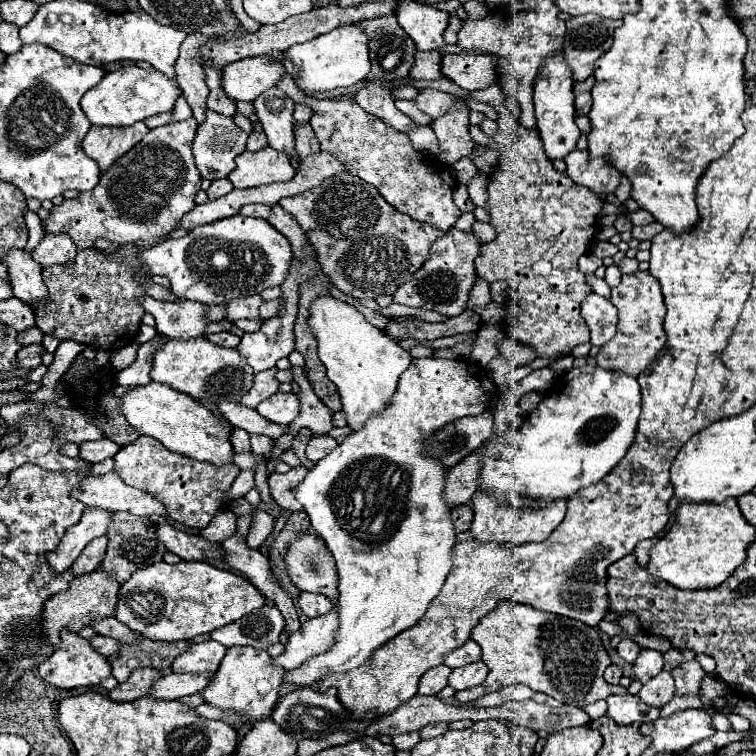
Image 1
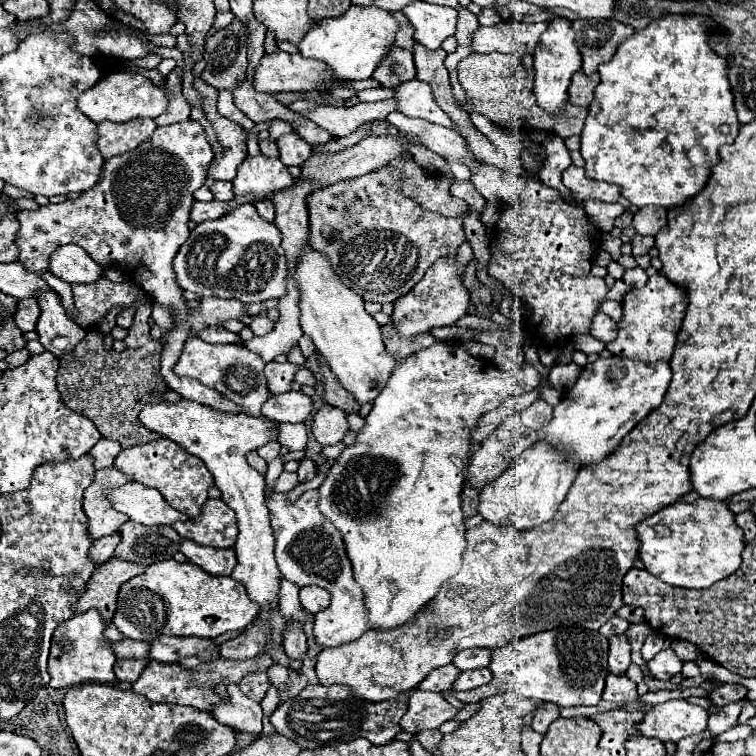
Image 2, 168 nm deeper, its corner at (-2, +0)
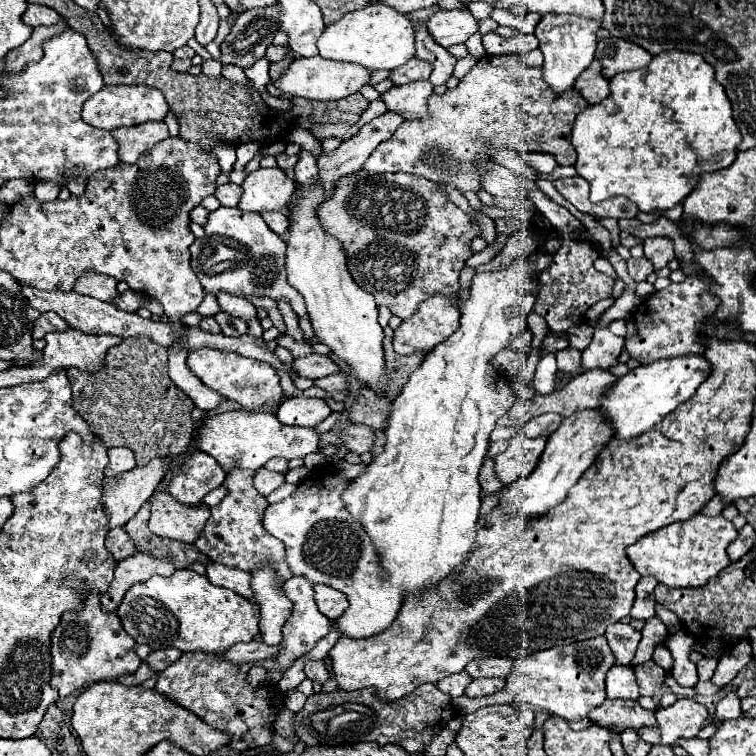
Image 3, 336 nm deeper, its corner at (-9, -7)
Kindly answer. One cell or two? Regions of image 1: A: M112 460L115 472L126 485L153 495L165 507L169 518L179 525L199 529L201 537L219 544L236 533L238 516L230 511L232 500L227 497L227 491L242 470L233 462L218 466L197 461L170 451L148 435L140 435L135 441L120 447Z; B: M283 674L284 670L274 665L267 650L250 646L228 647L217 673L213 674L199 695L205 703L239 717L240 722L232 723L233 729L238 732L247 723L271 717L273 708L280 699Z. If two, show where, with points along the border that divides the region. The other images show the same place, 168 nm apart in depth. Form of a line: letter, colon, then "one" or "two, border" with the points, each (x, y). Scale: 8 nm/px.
A: two, border (229, 510), (219, 511), (199, 530)
B: one

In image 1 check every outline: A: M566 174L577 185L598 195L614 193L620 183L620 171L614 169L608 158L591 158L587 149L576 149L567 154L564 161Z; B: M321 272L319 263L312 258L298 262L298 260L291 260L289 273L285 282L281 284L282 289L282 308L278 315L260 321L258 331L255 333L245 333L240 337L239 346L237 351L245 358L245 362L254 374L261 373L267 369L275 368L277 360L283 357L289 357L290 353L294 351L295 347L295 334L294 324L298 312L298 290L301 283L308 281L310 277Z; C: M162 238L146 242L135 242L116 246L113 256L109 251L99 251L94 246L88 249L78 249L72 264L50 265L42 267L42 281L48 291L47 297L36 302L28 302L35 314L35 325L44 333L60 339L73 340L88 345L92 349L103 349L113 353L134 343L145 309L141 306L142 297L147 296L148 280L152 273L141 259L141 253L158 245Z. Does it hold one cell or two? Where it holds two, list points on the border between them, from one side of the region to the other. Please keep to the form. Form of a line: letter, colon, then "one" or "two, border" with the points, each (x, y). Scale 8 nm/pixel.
A: one
B: one
C: one

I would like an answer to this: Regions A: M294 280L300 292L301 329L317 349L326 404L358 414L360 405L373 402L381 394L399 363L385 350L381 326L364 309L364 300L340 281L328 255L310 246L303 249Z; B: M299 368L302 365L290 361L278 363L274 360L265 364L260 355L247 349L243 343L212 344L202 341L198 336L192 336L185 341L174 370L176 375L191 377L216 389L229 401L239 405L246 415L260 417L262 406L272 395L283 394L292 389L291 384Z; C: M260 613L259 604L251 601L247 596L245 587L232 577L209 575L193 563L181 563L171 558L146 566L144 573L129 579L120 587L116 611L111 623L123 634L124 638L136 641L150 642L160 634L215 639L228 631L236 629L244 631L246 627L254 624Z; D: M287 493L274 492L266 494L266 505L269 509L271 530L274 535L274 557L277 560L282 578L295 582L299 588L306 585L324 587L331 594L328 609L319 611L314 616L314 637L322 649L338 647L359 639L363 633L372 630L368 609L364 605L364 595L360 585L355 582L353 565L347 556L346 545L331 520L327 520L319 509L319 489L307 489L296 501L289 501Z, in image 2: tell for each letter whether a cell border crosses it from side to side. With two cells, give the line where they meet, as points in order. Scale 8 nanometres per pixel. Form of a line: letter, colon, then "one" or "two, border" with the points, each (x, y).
A: two, border (318, 355), (324, 358), (339, 383), (360, 404)
B: two, border (265, 364), (263, 373), (267, 391), (271, 395)
C: one
D: one

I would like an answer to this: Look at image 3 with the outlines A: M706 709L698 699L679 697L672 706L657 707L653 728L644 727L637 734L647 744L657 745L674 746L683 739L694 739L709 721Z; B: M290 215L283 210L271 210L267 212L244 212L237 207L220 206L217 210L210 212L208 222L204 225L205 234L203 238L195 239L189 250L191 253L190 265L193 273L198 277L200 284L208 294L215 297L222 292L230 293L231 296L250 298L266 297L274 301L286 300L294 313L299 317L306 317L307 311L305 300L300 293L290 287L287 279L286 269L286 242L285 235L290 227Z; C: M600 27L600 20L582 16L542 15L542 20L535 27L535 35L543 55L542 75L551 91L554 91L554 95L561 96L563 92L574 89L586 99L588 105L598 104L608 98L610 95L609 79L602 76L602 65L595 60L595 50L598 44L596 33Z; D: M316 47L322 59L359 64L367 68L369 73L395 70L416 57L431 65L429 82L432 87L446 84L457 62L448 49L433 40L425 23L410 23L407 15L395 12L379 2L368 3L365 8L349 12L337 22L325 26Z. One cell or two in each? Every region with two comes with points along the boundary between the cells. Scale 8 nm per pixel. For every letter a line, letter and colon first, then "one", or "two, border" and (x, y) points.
A: one
B: two, border (261, 213), (263, 221), (283, 238)
C: two, border (594, 58), (575, 79), (573, 88)
D: two, border (414, 24), (414, 40), (415, 56)

